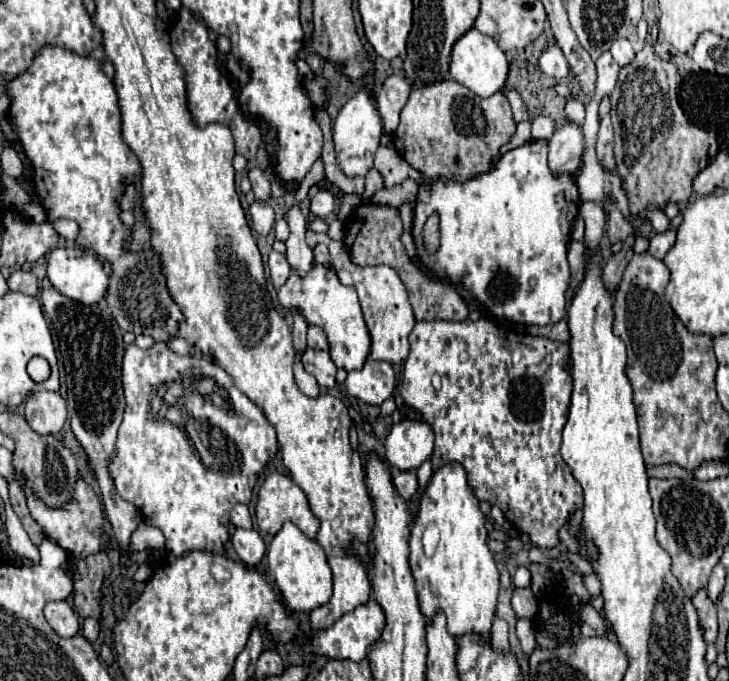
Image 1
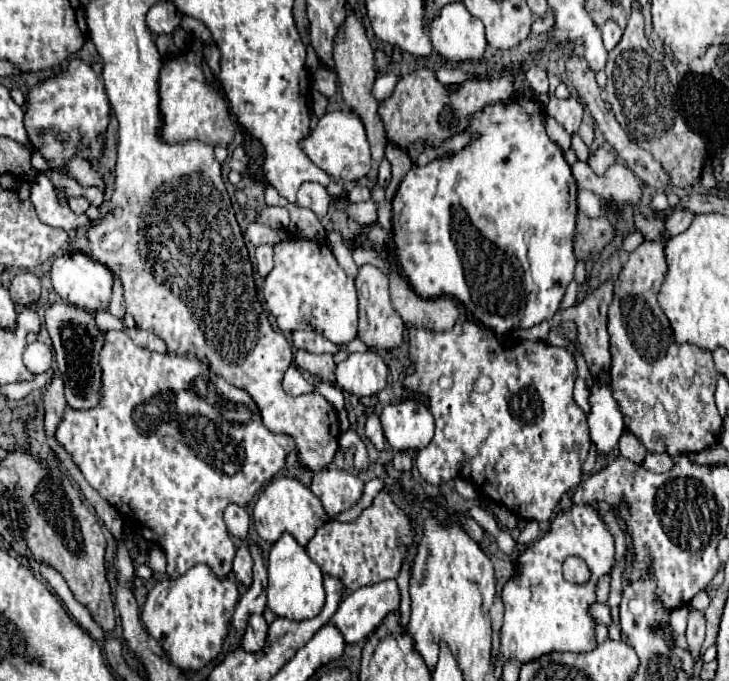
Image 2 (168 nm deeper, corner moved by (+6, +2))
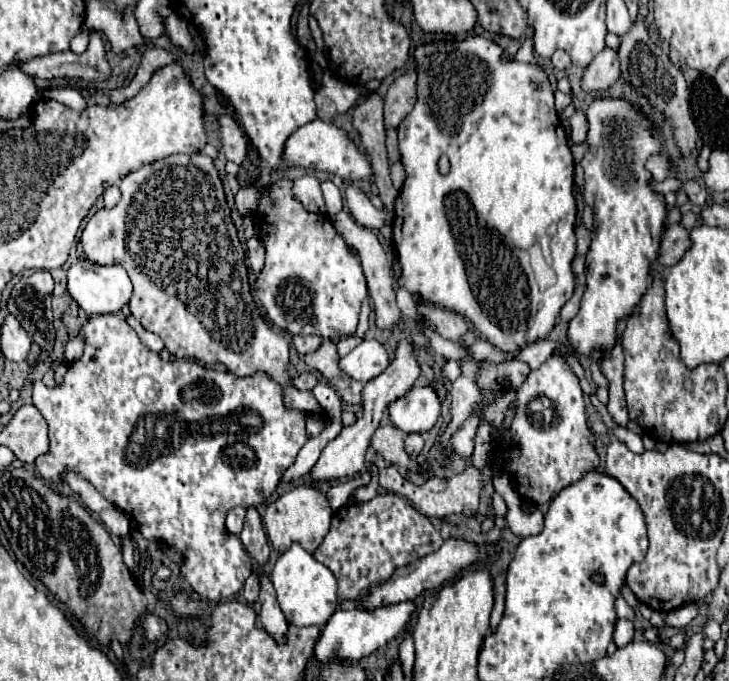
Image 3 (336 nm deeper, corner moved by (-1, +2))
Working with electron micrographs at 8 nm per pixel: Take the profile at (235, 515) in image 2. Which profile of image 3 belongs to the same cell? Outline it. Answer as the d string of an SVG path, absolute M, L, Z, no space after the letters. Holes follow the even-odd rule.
M233 507L227 515L227 529L235 535L241 533L243 529L243 523L245 523L245 517L247 517L247 509L245 507Z

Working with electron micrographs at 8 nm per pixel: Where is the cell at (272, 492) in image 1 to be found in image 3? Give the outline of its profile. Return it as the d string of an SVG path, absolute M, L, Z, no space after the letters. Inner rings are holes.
M301 485L301 487L287 491L285 495L281 495L275 503L271 503L267 507L263 525L267 531L267 539L275 551L285 553L285 549L289 549L289 545L297 541L303 545L303 549L313 553L329 531L331 515L333 515L333 509L331 509L327 497L311 485Z

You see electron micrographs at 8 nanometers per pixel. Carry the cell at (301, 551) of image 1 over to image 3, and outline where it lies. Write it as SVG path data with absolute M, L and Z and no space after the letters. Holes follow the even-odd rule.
M293 543L275 563L271 581L277 591L277 601L281 605L281 611L285 619L293 625L317 625L323 627L327 619L335 613L337 605L337 585L333 573L319 563L309 551L305 551L299 543Z

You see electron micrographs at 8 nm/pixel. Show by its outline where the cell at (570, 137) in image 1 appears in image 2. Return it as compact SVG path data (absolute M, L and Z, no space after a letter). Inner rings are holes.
M570 95L568 99L550 97L546 105L546 113L552 115L568 133L578 131L578 125L582 123L582 111L584 111L584 103L578 95Z

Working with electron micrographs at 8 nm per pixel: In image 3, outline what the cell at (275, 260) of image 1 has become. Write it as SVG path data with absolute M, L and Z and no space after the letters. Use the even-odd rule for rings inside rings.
M253 237L247 241L247 261L255 273L261 273L265 265L265 247L259 237Z

